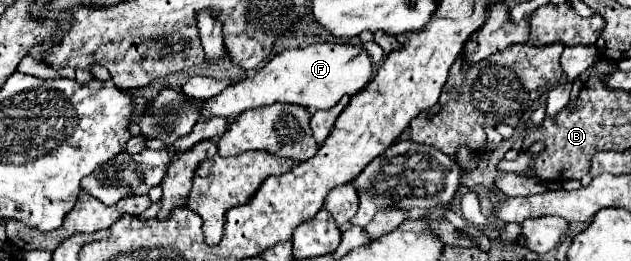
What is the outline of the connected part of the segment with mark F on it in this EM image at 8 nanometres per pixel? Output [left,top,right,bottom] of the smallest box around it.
[201,41,373,119]

